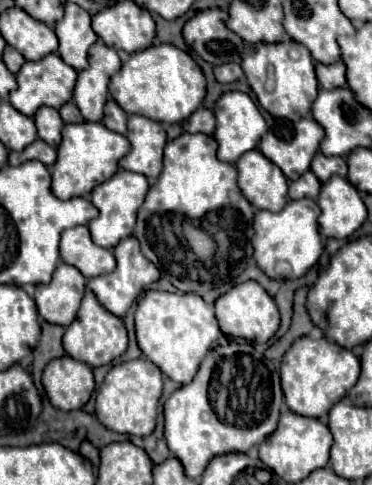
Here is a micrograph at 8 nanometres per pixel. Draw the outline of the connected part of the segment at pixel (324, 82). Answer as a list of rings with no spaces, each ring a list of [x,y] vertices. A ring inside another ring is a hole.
[[[338,60],[330,66],[316,64],[316,76],[318,76],[318,82],[324,90],[346,86],[346,66],[342,60]]]

